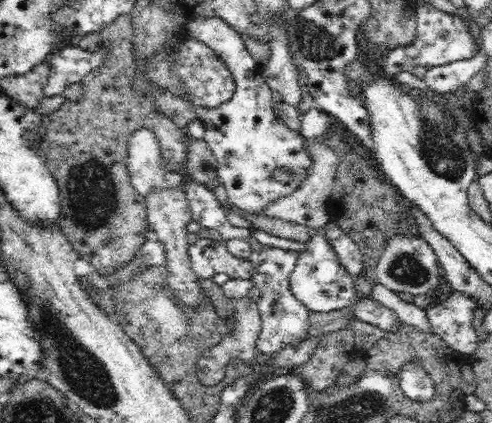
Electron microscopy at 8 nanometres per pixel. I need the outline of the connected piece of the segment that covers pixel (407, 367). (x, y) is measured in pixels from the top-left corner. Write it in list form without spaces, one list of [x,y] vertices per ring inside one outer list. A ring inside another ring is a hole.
[[[407,361],[397,373],[399,388],[412,401],[429,402],[434,396],[435,383],[417,361]]]

